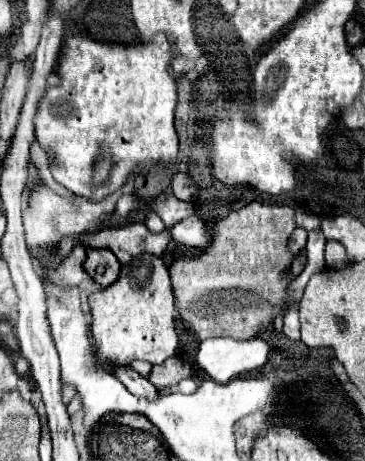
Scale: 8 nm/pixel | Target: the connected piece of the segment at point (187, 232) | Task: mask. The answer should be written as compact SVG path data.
M189 216L185 220L181 220L179 224L175 224L171 228L171 236L175 242L183 244L183 246L207 246L209 244L209 232L205 228L205 222L199 216Z

